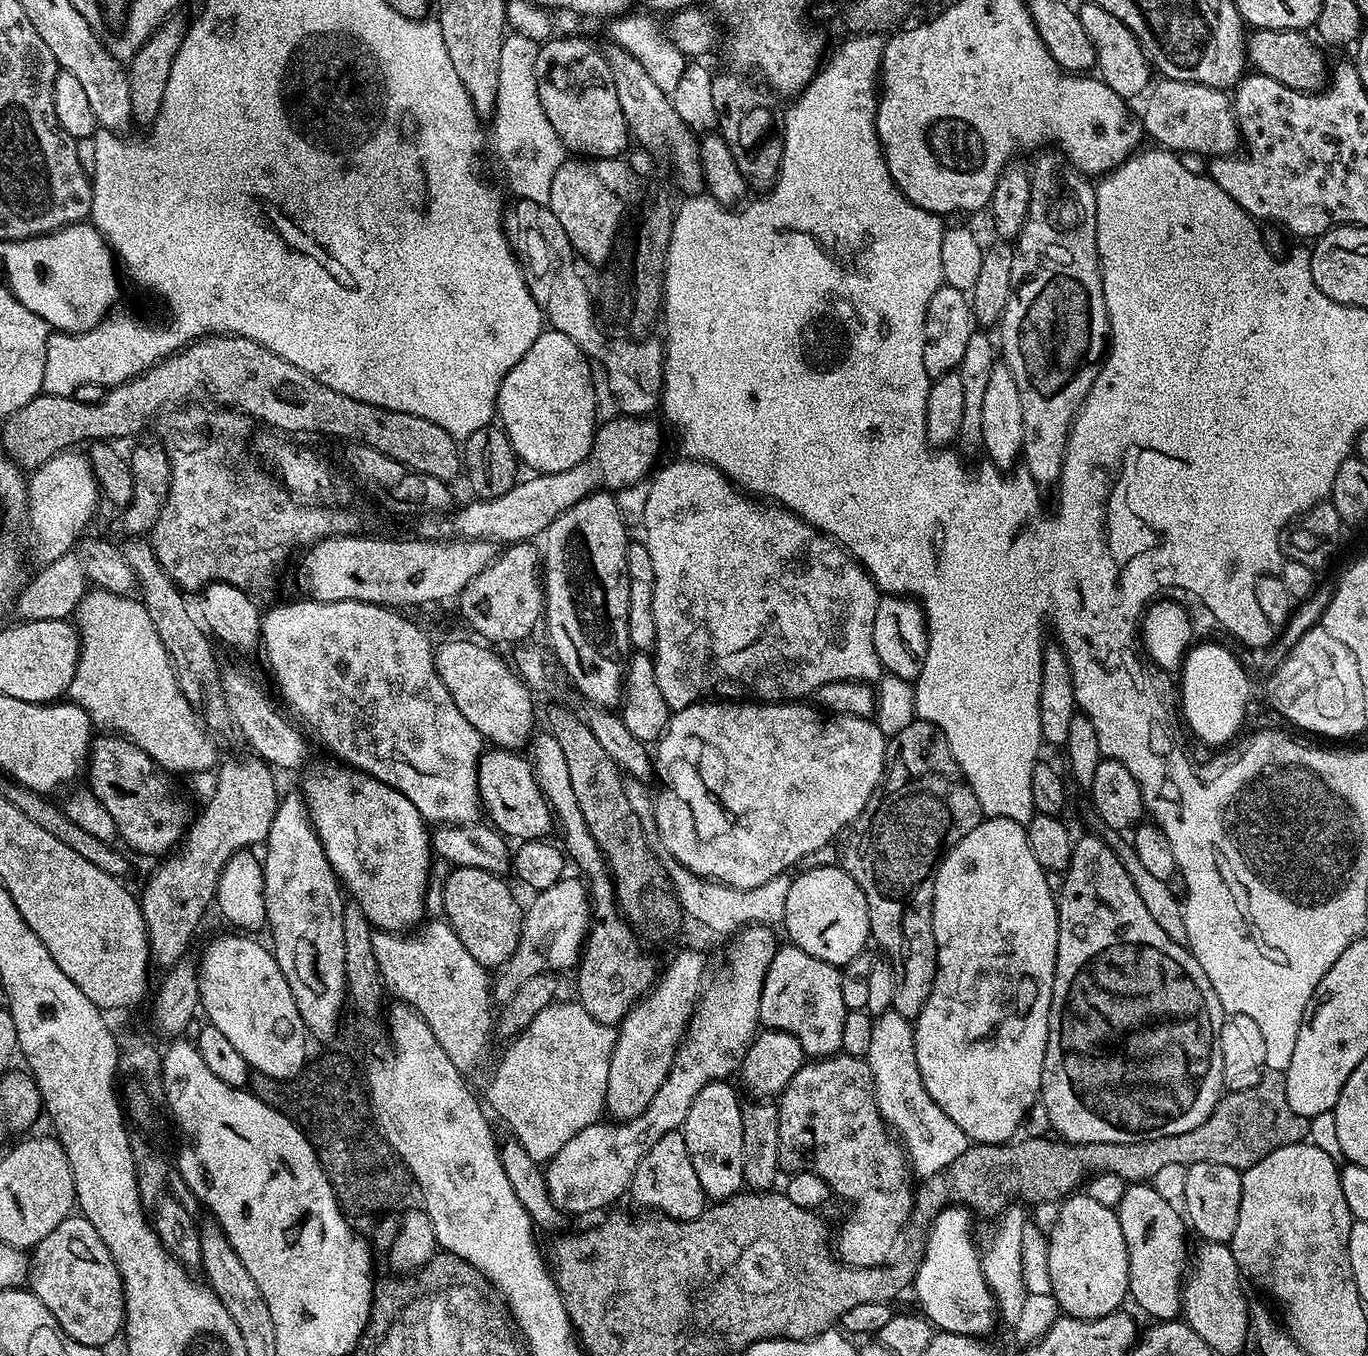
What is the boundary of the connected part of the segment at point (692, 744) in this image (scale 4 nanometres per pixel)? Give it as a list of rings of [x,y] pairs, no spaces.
[[[697,702],[673,711],[668,728],[654,748],[654,772],[664,783],[664,789],[655,793],[656,824],[658,840],[664,843],[669,857],[705,881],[716,881],[726,887],[748,891],[762,886],[775,876],[785,875],[799,860],[815,854],[832,839],[839,837],[862,814],[872,793],[884,779],[884,749],[886,738],[871,719],[854,716],[825,714],[819,707],[807,708],[804,702]]]

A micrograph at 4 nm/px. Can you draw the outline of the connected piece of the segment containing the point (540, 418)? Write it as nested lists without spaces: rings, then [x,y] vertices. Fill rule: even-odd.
[[[545,330],[540,337],[526,350],[514,367],[502,378],[500,389],[496,395],[495,411],[500,411],[499,423],[504,433],[510,438],[516,459],[533,473],[561,472],[578,466],[588,457],[592,448],[592,440],[598,427],[596,410],[597,385],[592,385],[593,365],[584,356],[582,350],[564,333]]]

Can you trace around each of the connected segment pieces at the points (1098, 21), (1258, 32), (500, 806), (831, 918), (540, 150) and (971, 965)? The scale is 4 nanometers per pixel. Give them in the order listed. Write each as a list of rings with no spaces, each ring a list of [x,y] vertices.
[[[1091,2],[1079,5],[1078,15],[1090,42],[1094,42],[1099,79],[1108,84],[1110,90],[1114,90],[1114,94],[1118,94],[1126,102],[1131,101],[1131,96],[1143,97],[1150,87],[1154,69],[1136,40],[1136,35],[1122,22],[1118,22],[1118,18],[1110,14],[1110,10],[1094,6]]]
[[[1277,28],[1255,29],[1246,40],[1248,46],[1247,63],[1251,65],[1251,67],[1253,64],[1253,66],[1256,67],[1253,69],[1255,69],[1259,75],[1274,78],[1278,82],[1282,82],[1282,86],[1290,86],[1299,92],[1319,92],[1321,88],[1327,85],[1330,79],[1330,63],[1328,64],[1327,58],[1324,57],[1323,50],[1325,51],[1325,49],[1321,47],[1311,35],[1309,35],[1310,37],[1308,37],[1308,35],[1309,33],[1304,30],[1294,32],[1282,30],[1280,32]]]
[[[489,747],[481,755],[480,765],[476,771],[476,789],[480,792],[480,802],[487,819],[497,832],[513,841],[516,839],[516,842],[541,839],[545,834],[548,834],[544,832],[551,830],[552,824],[554,828],[554,812],[550,807],[550,801],[536,781],[536,773],[532,771],[531,763],[525,757],[523,760],[520,755],[521,753],[516,750]]]
[[[824,864],[821,868],[808,868],[800,877],[791,881],[789,894],[786,896],[786,910],[782,928],[788,931],[788,936],[795,947],[806,950],[814,958],[822,958],[822,962],[830,962],[843,966],[851,962],[858,953],[865,951],[870,944],[870,918],[866,906],[866,894],[850,878],[850,874],[839,866]]]
[[[508,34],[502,46],[502,62],[500,63],[500,97],[496,99],[496,152],[504,163],[504,168],[512,172],[512,188],[517,197],[547,201],[550,194],[550,182],[562,166],[566,158],[564,143],[558,138],[554,126],[550,126],[550,118],[546,118],[546,110],[542,110],[542,102],[538,98],[538,86],[534,74],[536,49],[538,44],[529,37],[519,34]]]
[[[989,816],[981,819],[980,824],[974,826],[974,830],[970,830],[970,834],[966,834],[944,855],[944,861],[940,864],[934,882],[932,929],[936,943],[936,977],[930,998],[927,999],[914,1021],[918,1070],[922,1074],[922,1082],[930,1098],[934,1098],[934,1102],[938,1102],[942,1110],[946,1110],[948,1117],[954,1121],[954,1126],[964,1131],[969,1141],[978,1144],[1002,1144],[1011,1141],[1015,1137],[1012,1135],[1019,1130],[1024,1115],[1031,1110],[1035,1100],[1037,1103],[1040,1096],[1044,1055],[1048,1041],[1048,1015],[1054,990],[1056,951],[1058,950],[1058,914],[1056,913],[1058,900],[1054,895],[1053,885],[1051,888],[1048,880],[1050,880],[1049,873],[1045,872],[1038,858],[1034,858],[1034,850],[1030,850],[1027,827],[1010,818]]]

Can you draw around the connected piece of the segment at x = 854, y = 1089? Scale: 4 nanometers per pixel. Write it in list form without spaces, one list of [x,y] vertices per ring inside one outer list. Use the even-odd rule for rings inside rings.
[[[837,1054],[835,1056],[825,1056],[823,1058],[809,1059],[794,1074],[794,1078],[790,1078],[790,1082],[785,1086],[784,1091],[778,1097],[778,1107],[780,1109],[780,1117],[778,1118],[778,1150],[780,1151],[780,1167],[789,1173],[803,1172],[807,1167],[814,1173],[818,1174],[828,1184],[829,1189],[835,1193],[837,1197],[842,1197],[846,1192],[864,1191],[865,1198],[858,1198],[862,1202],[862,1206],[851,1205],[849,1215],[847,1216],[839,1234],[838,1246],[836,1252],[839,1259],[845,1264],[859,1268],[874,1268],[887,1265],[896,1248],[896,1240],[900,1236],[906,1222],[909,1220],[912,1212],[915,1211],[915,1183],[914,1173],[908,1163],[907,1155],[899,1143],[894,1139],[893,1133],[884,1122],[884,1115],[880,1112],[880,1107],[876,1101],[876,1087],[874,1086],[874,1078],[872,1071],[868,1065],[867,1059],[863,1056],[846,1056]],[[874,1240],[882,1241],[882,1246],[874,1244]]]

